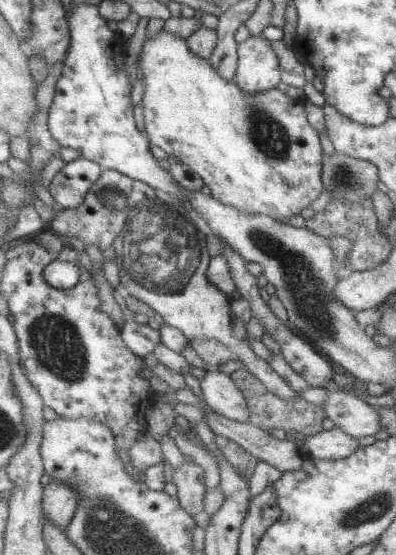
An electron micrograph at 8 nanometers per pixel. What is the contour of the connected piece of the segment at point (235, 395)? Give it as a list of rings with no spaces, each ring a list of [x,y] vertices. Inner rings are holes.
[[[206,371],[201,387],[204,399],[214,412],[238,423],[250,422],[250,408],[246,396],[231,374]]]

